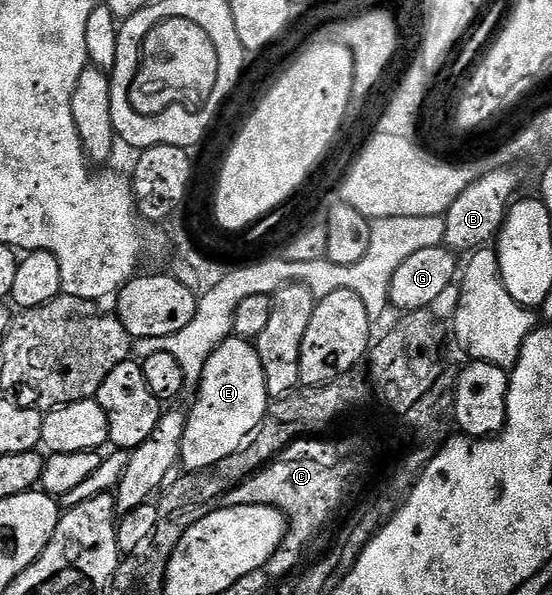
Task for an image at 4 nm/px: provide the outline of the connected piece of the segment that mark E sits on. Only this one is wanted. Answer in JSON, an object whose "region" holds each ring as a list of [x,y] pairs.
{"region":[[[238,338],[221,342],[221,346],[209,354],[209,362],[205,362],[205,370],[194,396],[195,405],[187,412],[179,459],[188,473],[195,474],[201,468],[199,460],[207,456],[208,465],[211,466],[221,462],[242,449],[249,437],[258,432],[260,424],[268,419],[265,370],[261,370],[261,358],[257,358],[254,343]]]}

